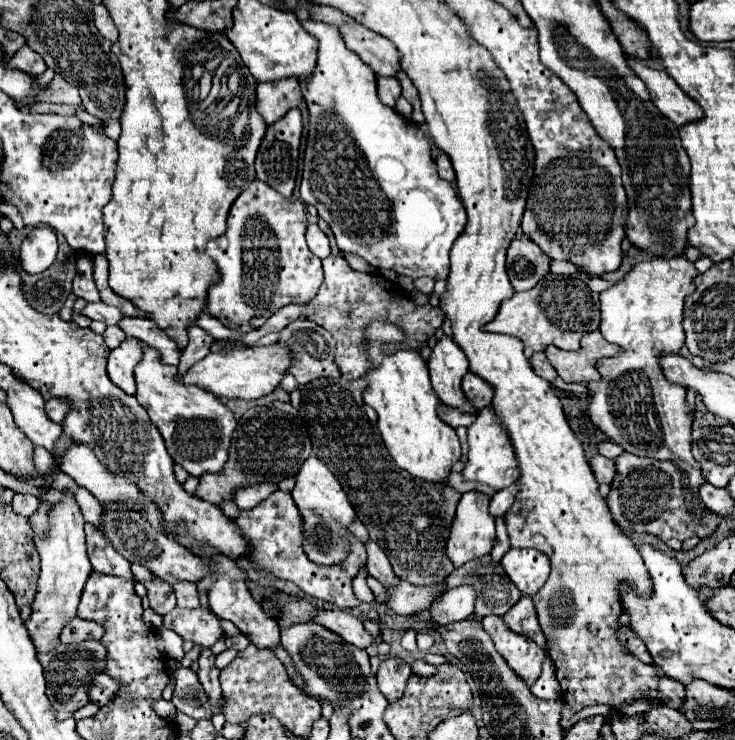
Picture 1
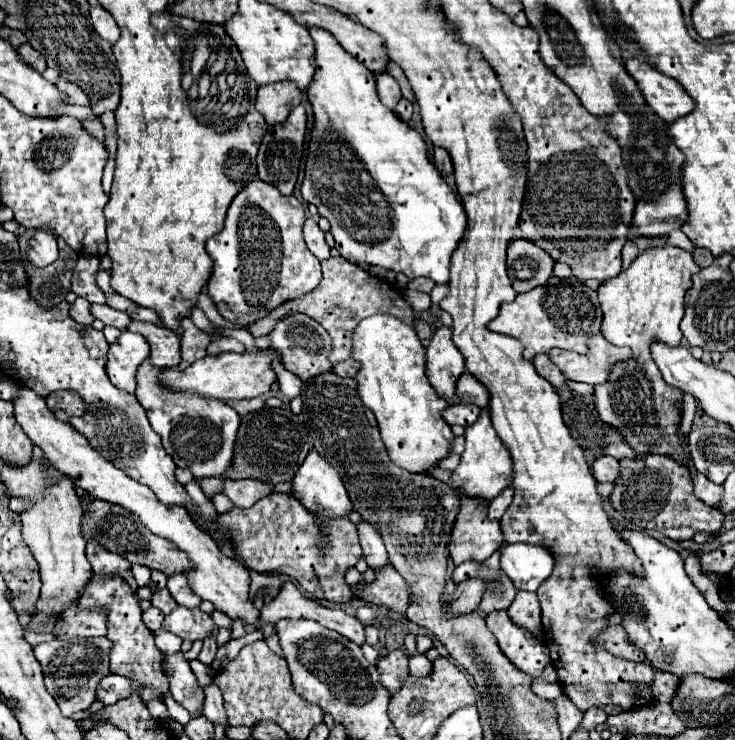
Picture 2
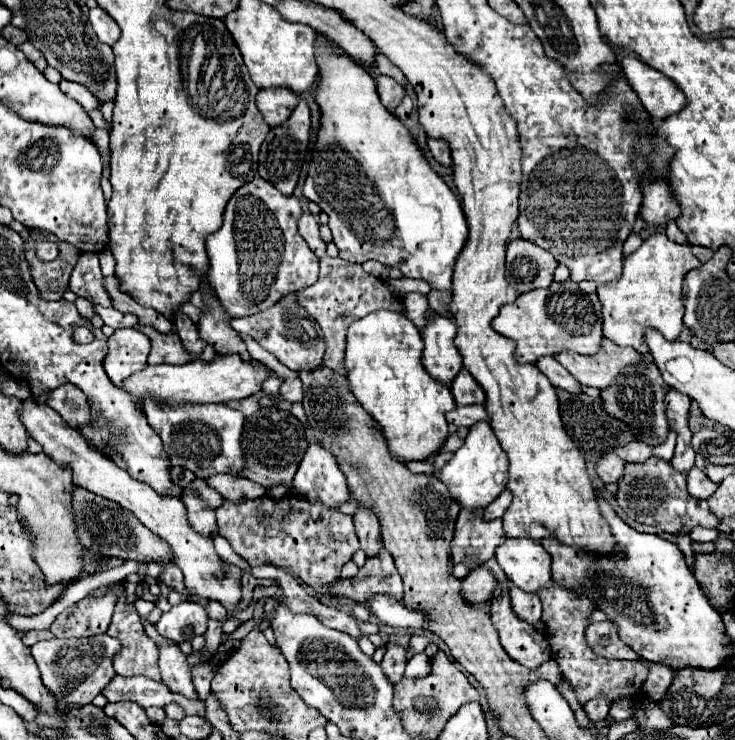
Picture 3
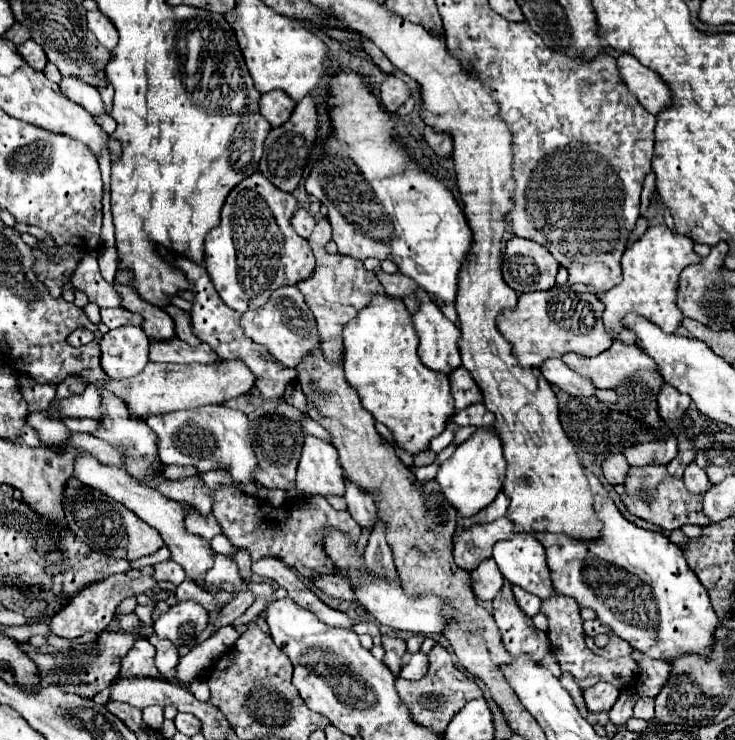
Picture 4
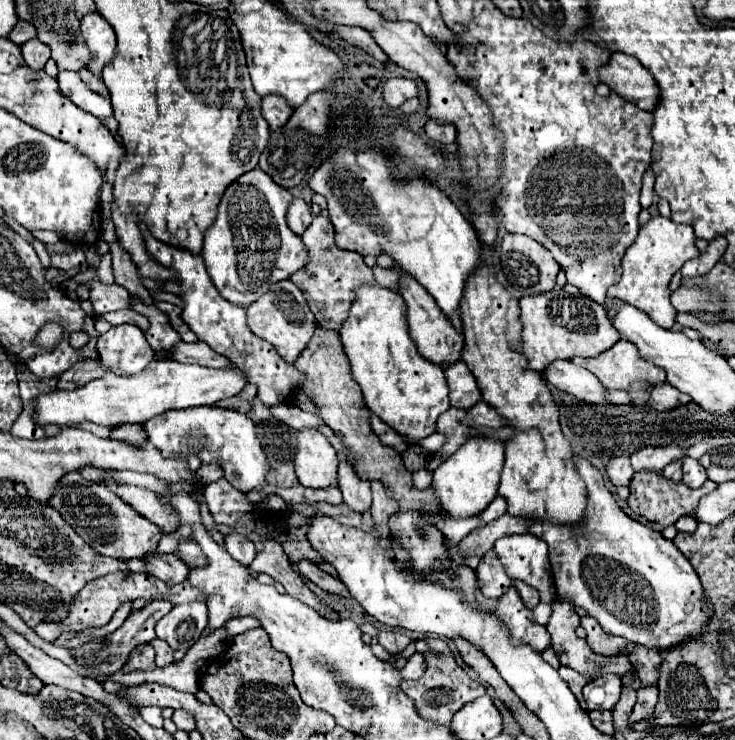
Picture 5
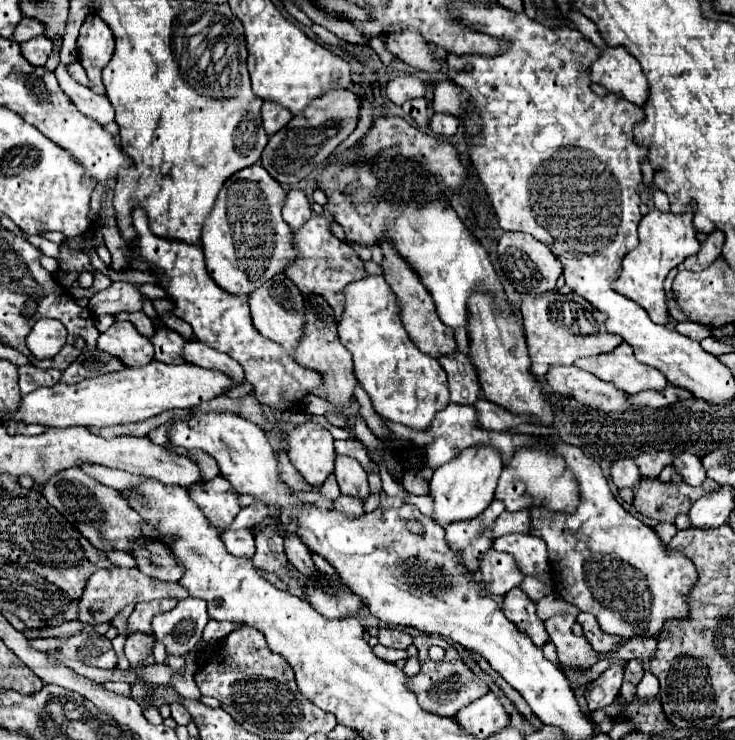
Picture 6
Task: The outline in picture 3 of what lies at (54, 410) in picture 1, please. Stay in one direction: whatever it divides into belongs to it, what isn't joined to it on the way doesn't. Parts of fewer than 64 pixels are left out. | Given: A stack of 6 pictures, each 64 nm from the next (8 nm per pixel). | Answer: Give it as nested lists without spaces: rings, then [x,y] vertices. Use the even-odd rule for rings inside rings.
[[[64,384],[52,390],[48,406],[54,408],[62,416],[62,420],[76,430],[80,430],[80,426],[90,424],[90,412],[86,406],[84,392],[80,392],[80,388],[76,388],[74,384]]]

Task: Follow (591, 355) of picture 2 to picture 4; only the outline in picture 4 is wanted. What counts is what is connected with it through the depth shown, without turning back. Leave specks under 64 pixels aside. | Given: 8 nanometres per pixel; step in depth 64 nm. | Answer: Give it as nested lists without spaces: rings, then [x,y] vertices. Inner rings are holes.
[[[616,340],[606,352],[586,358],[578,354],[564,354],[562,360],[576,372],[592,378],[596,388],[616,388],[640,370],[658,372],[654,360],[650,360],[636,344],[624,344]]]

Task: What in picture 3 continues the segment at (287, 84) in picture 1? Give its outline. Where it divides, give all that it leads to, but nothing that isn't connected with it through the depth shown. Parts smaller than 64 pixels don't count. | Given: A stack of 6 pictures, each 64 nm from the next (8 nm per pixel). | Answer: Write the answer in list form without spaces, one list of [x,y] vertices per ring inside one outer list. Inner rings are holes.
[[[268,88],[260,90],[256,96],[258,110],[262,112],[268,126],[278,126],[288,120],[292,110],[298,104],[298,96],[288,88]]]

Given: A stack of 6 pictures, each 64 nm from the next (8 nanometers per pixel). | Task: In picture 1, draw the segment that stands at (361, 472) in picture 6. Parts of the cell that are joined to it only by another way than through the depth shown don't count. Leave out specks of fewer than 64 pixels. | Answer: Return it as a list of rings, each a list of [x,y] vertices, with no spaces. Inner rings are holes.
[[[368,540],[364,546],[366,546],[366,552],[368,552],[368,562],[366,562],[368,574],[378,578],[384,586],[394,586],[396,576],[392,572],[392,566],[390,566],[384,550],[376,544],[376,540]]]

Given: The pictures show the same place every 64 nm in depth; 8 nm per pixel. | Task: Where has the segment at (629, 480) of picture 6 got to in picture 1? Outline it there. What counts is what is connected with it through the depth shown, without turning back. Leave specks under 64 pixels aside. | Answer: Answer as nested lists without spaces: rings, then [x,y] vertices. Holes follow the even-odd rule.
[[[596,454],[596,456],[592,458],[590,466],[592,466],[592,472],[594,472],[594,476],[596,476],[596,480],[598,480],[600,484],[602,484],[602,482],[604,482],[604,484],[610,484],[610,482],[614,480],[614,474],[616,474],[616,464],[614,464],[614,460]]]

